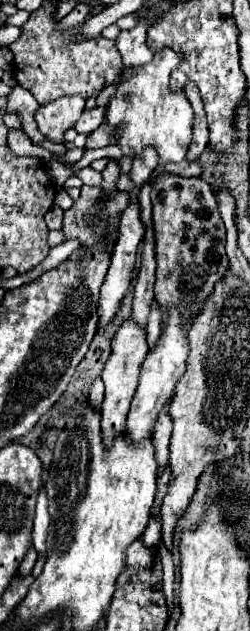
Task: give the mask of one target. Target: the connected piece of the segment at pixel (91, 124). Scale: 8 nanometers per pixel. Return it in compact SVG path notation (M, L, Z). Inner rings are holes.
M96 106L92 110L84 110L80 120L74 124L74 130L78 134L86 134L86 136L92 134L104 122L104 114L106 114L106 108L100 108L100 106Z

